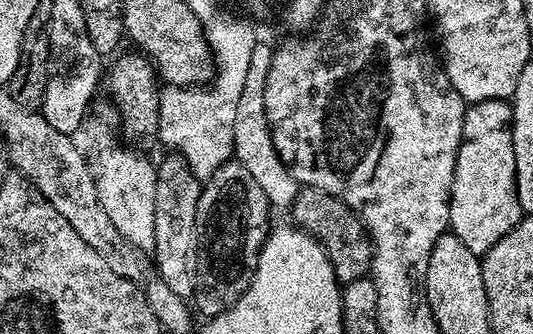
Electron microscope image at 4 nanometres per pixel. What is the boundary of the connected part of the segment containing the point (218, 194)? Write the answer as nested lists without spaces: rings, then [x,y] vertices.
[[[238,160],[227,161],[203,182],[196,212],[196,251],[194,254],[194,259],[198,263],[194,309],[199,316],[201,313],[201,318],[217,317],[243,295],[246,287],[250,287],[258,267],[260,251],[264,248],[270,232],[268,211],[270,212],[270,204],[266,192]]]

